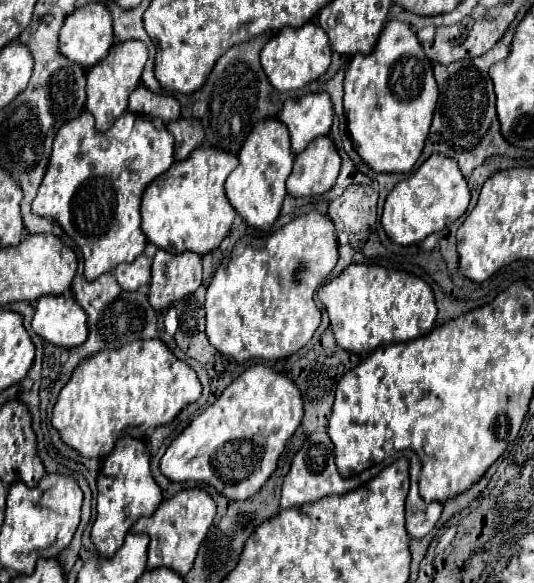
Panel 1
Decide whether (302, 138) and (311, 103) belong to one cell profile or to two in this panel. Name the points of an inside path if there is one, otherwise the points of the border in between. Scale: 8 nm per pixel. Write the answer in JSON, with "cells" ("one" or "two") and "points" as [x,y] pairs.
{"cells":"one","points":[[307,125]]}

